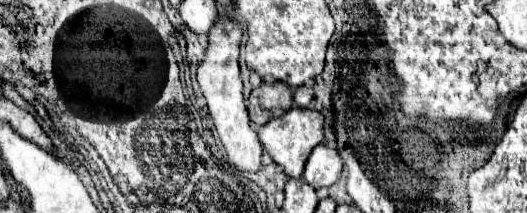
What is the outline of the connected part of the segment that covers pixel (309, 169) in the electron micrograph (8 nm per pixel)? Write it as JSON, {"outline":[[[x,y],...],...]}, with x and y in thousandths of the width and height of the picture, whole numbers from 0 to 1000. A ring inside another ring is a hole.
{"outline":[[[603,676],[581,761],[577,845],[596,883],[611,873],[622,883],[641,845],[645,808],[649,808],[649,742],[641,704],[630,704],[619,676]]]}

